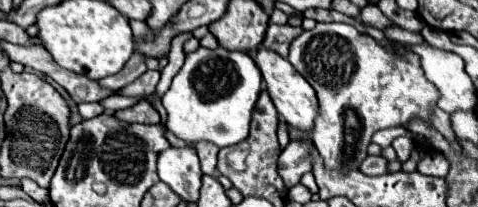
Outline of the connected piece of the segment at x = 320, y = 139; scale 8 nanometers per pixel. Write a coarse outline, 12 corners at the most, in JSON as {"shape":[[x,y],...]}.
{"shape":[[347,23],[287,61],[315,89],[311,139],[357,169],[379,129],[429,121],[435,87]]}

